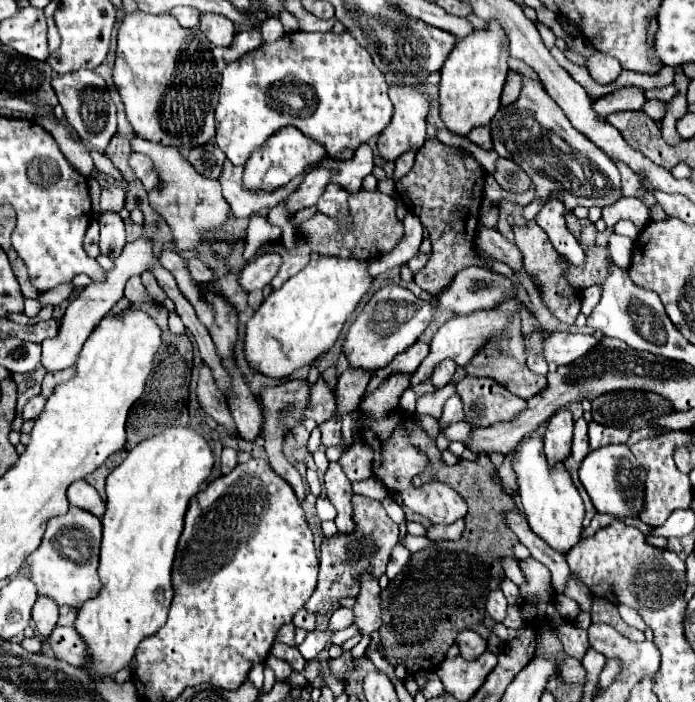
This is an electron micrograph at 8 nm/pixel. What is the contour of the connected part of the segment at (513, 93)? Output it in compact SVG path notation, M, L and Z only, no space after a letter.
M514 70L508 72L508 80L504 84L504 92L502 92L502 106L508 106L512 102L518 100L520 96L520 90L522 90L522 76Z

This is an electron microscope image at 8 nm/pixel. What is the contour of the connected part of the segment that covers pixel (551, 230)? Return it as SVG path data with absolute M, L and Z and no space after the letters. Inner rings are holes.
M550 200L536 216L536 224L548 234L552 246L560 256L564 256L570 264L582 266L586 262L584 250L580 248L578 240L570 234L566 226L566 206L558 200Z

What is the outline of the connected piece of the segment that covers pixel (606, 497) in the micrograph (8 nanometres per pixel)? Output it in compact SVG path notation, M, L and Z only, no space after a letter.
M626 444L618 446L602 446L590 450L580 464L580 482L586 488L594 508L598 512L614 514L616 518L638 516L642 508L644 496L644 470L636 464L636 458L628 450Z

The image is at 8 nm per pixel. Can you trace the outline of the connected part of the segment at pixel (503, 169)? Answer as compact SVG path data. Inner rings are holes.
M498 158L494 178L508 192L524 192L530 186L528 174L522 168L518 168L518 164L504 158Z

